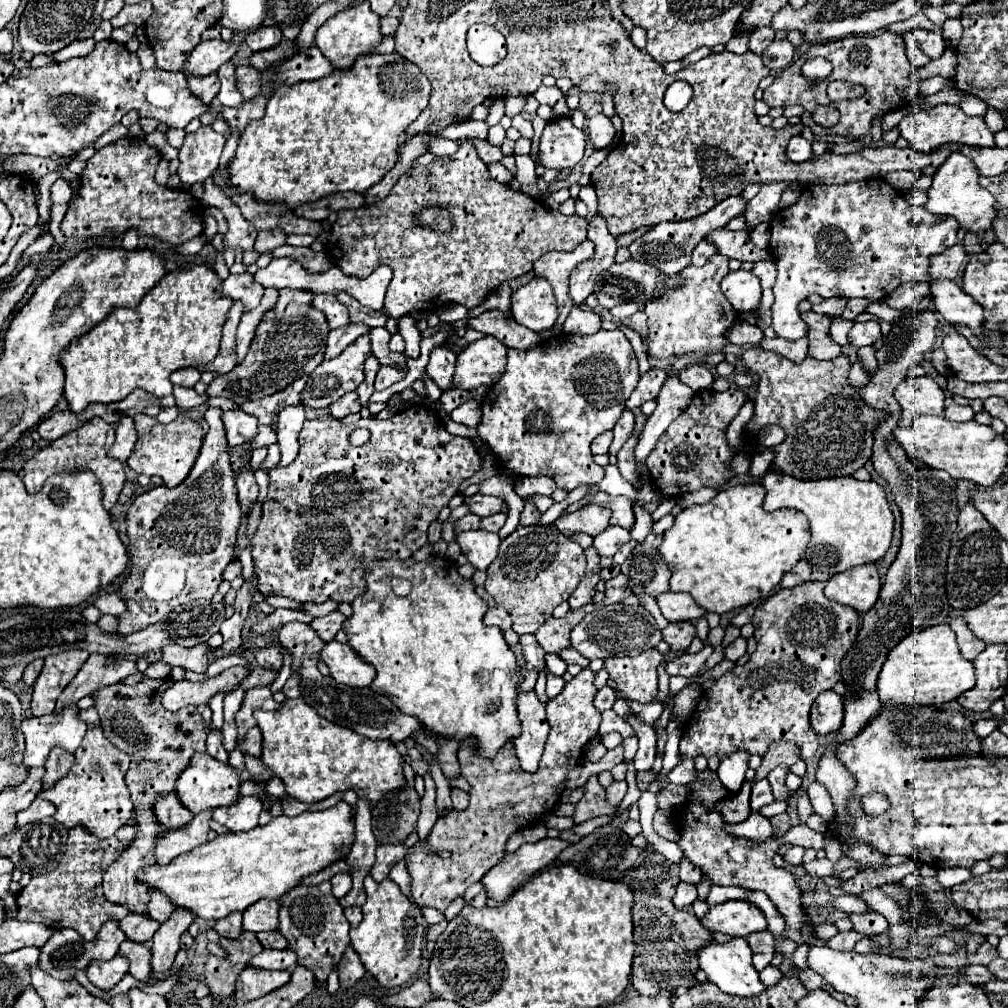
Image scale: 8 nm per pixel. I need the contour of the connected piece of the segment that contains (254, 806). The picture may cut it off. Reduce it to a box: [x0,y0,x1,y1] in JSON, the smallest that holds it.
[213,796,263,832]

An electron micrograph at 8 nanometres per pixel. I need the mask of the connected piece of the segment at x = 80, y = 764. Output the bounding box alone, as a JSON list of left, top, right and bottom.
[39,726,133,838]

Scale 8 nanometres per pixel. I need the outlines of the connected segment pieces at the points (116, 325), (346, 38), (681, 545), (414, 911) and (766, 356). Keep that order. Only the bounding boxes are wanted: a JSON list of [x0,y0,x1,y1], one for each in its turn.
[[59,264,233,412],[315,2,383,70],[659,484,811,614],[351,878,425,988],[741,346,887,480]]

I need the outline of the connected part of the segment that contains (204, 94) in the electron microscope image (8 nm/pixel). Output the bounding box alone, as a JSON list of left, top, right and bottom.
[187,74,219,104]

